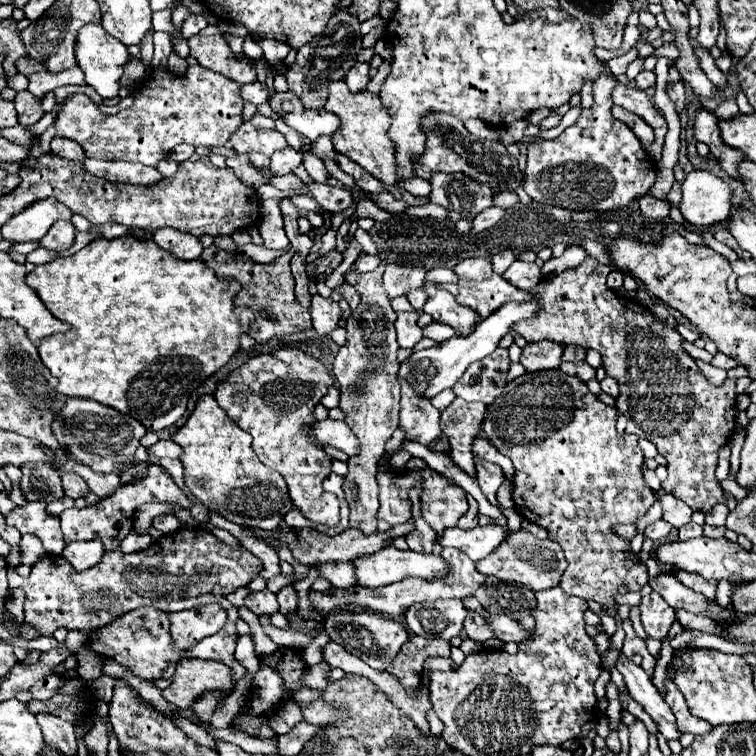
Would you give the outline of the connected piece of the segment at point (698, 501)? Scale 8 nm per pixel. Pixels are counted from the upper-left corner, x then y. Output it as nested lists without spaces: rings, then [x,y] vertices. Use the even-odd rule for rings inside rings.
[[[586,257],[576,269],[564,271],[552,279],[540,281],[532,291],[520,291],[512,287],[504,277],[496,275],[492,271],[492,263],[486,259],[462,259],[452,271],[458,275],[458,295],[456,301],[460,305],[472,307],[474,311],[480,313],[480,319],[486,319],[492,315],[500,305],[508,301],[524,301],[530,299],[532,295],[540,297],[540,313],[534,315],[530,321],[520,321],[512,329],[514,333],[522,335],[528,343],[536,341],[558,341],[564,345],[582,345],[596,349],[602,353],[602,365],[610,377],[614,377],[620,385],[620,395],[616,399],[616,409],[618,409],[618,431],[620,433],[634,433],[638,437],[644,437],[652,441],[658,447],[658,453],[668,461],[668,479],[662,483],[662,489],[668,493],[676,495],[682,499],[692,511],[704,511],[710,513],[714,505],[726,503],[724,489],[720,481],[716,479],[716,465],[718,465],[718,449],[728,443],[730,435],[736,429],[736,407],[734,397],[736,397],[736,381],[726,379],[722,387],[712,385],[702,371],[698,369],[696,361],[682,349],[684,339],[680,333],[662,321],[658,321],[644,305],[622,299],[616,291],[606,289],[606,265],[598,263],[594,257]]]

